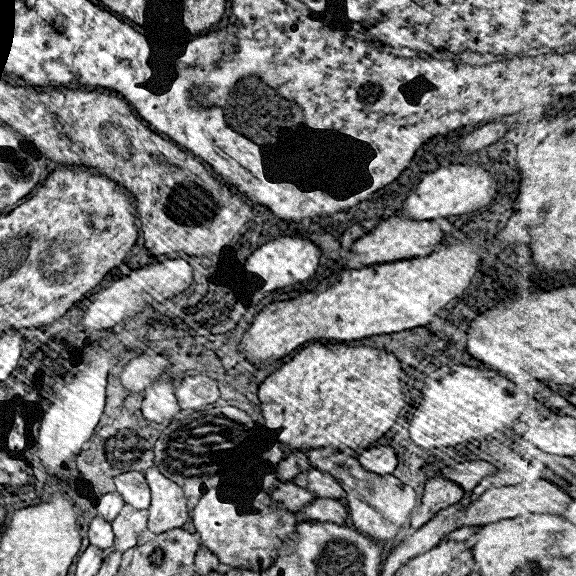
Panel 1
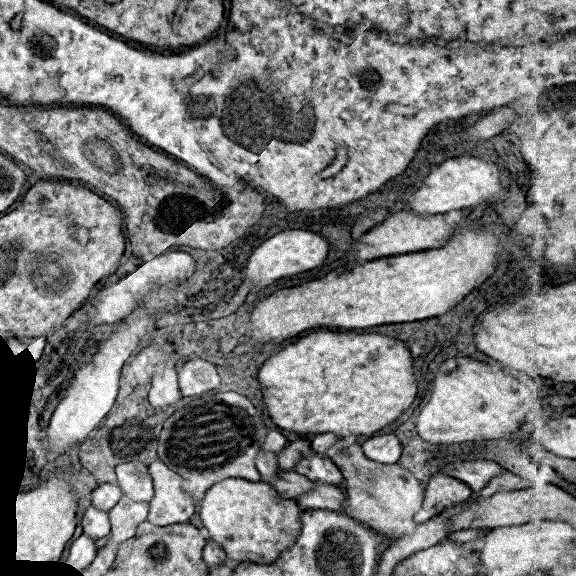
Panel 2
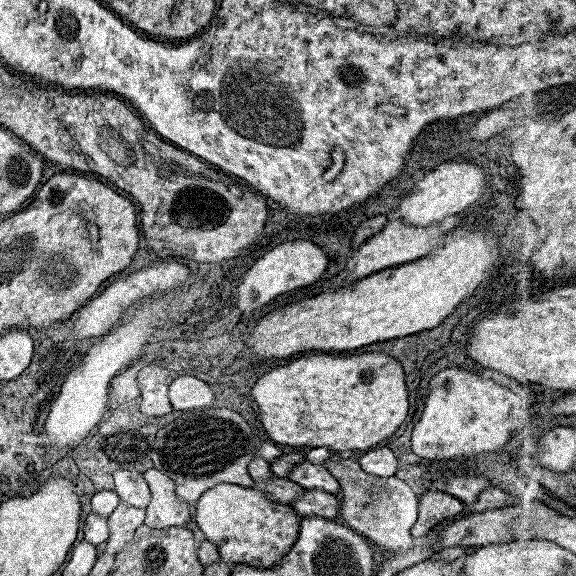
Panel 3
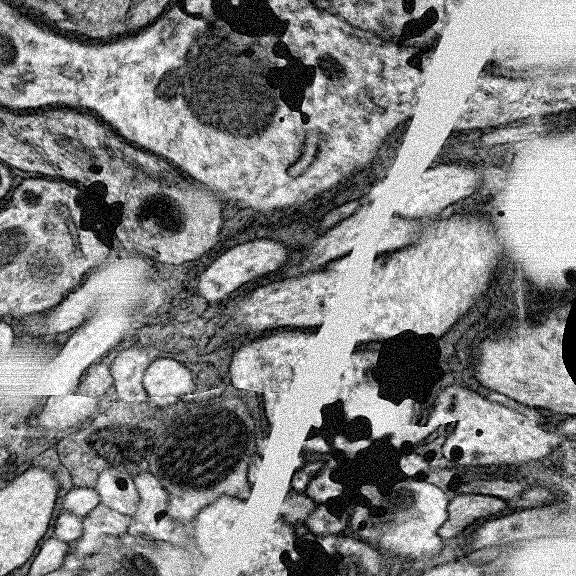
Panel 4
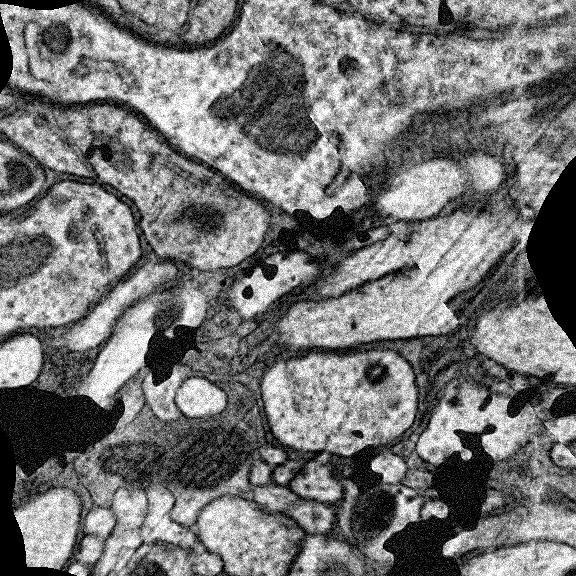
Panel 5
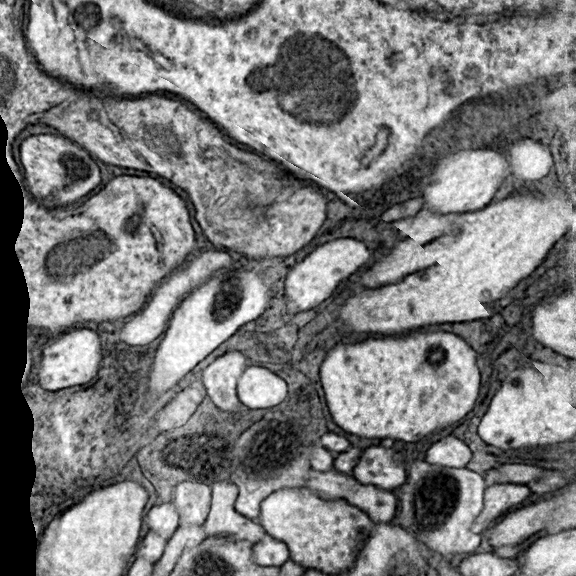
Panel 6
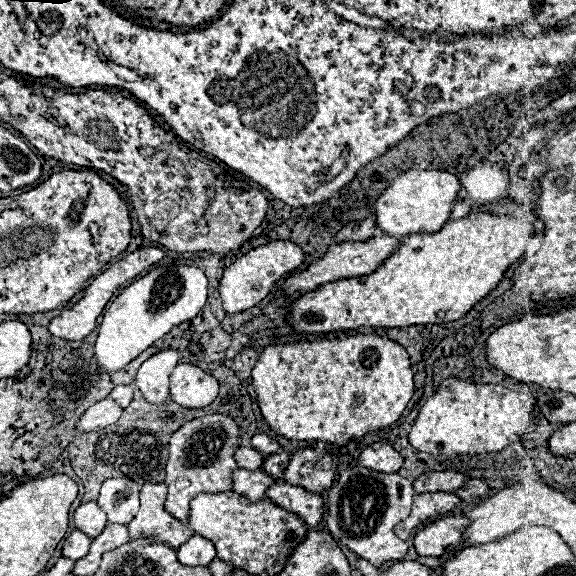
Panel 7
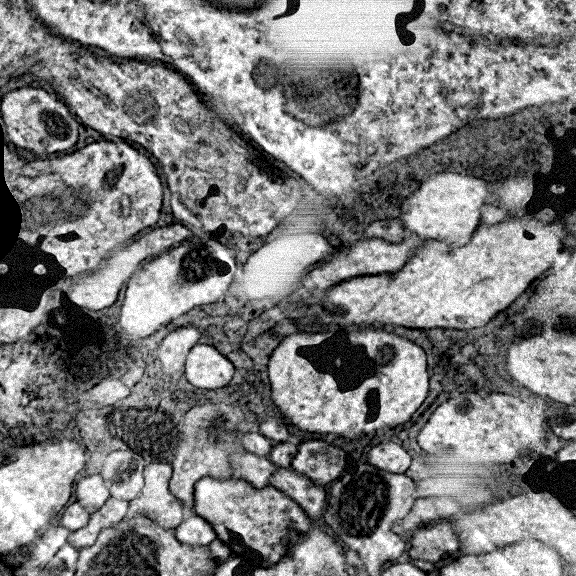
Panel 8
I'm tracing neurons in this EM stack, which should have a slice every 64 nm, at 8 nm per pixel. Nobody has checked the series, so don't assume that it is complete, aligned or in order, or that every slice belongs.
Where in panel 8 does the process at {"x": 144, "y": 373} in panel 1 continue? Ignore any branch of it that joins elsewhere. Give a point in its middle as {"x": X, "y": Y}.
{"x": 111, "y": 392}

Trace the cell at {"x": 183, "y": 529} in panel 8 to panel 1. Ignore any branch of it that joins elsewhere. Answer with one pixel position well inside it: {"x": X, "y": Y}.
{"x": 205, "y": 563}

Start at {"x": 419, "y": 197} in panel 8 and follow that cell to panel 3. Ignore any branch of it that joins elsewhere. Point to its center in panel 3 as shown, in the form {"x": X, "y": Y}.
{"x": 452, "y": 187}

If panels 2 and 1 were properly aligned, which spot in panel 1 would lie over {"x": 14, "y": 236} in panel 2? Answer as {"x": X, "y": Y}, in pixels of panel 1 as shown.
{"x": 32, "y": 223}

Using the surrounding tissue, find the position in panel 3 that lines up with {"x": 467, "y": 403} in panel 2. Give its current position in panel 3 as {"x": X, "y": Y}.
{"x": 458, "y": 415}

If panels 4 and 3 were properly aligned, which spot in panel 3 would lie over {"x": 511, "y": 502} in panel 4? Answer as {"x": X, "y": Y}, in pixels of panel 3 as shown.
{"x": 467, "y": 504}

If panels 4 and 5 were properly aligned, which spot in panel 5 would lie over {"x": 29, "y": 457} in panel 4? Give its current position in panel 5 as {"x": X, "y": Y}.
{"x": 48, "y": 478}

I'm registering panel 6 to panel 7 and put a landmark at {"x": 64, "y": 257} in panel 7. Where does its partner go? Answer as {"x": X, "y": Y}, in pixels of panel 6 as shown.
{"x": 127, "y": 262}

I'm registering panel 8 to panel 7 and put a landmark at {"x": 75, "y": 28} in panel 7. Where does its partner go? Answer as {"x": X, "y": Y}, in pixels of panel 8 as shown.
{"x": 126, "y": 0}

